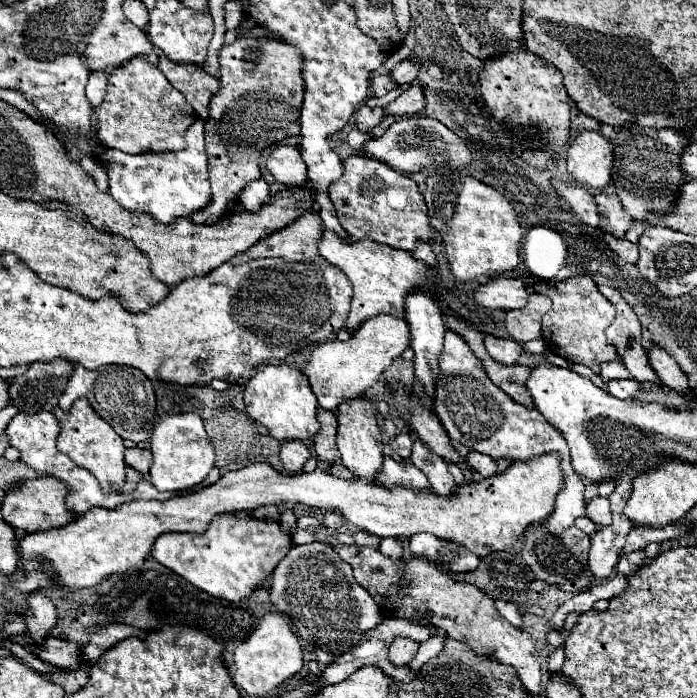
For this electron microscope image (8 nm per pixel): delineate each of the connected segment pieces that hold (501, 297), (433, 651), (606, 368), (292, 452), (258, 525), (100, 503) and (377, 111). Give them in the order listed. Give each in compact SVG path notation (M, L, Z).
M494 277L486 285L478 287L474 299L482 307L508 311L508 309L522 309L528 303L528 293L520 279Z
M432 635L428 641L420 643L416 657L410 661L410 669L414 667L414 671L418 671L426 661L438 657L438 653L444 649L444 643L446 643L446 635Z
M610 361L610 363L604 363L604 365L602 365L600 377L602 377L604 383L608 383L608 381L612 381L612 379L626 379L626 377L632 377L632 375L624 369L622 363Z
M288 441L280 447L280 459L288 473L300 473L304 463L310 459L310 449L302 441Z
M234 513L216 515L204 533L164 533L152 547L152 557L188 579L194 587L218 599L248 599L266 577L272 575L280 559L290 551L290 533L282 531L278 521L254 517L236 517Z
M18 413L10 421L10 425L6 429L6 435L10 439L10 447L16 447L20 451L20 461L22 463L26 463L34 471L40 471L40 473L44 473L48 477L54 477L54 479L66 483L66 487L68 487L66 509L70 509L70 513L82 515L90 507L114 509L114 507L118 507L122 503L130 503L130 501L136 501L136 499L158 499L158 501L162 501L162 499L168 499L170 497L168 493L156 491L156 487L150 481L146 481L146 479L142 479L130 495L124 495L124 493L120 493L120 495L106 495L106 493L102 493L98 481L86 469L74 465L66 455L62 455L56 449L56 437L58 437L58 433L60 433L60 421L56 419L54 413L40 413L40 415Z
M362 105L356 113L354 113L354 127L358 131L370 131L372 127L376 127L384 117L384 111L382 107L368 107L368 105Z

